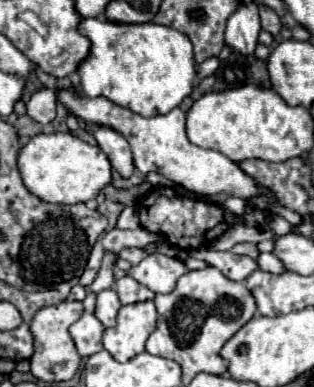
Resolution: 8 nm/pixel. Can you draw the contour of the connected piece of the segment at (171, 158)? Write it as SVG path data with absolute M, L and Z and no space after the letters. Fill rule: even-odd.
M58 91L58 101L76 117L82 117L88 123L94 125L108 125L120 133L124 133L124 137L128 139L130 147L132 147L132 155L134 155L134 165L140 173L162 173L164 177L168 177L170 181L174 181L176 185L184 187L188 193L196 193L196 195L218 195L224 193L228 197L240 197L244 201L254 199L254 197L264 197L270 203L276 203L272 191L264 189L262 185L258 185L248 173L244 173L240 169L238 163L234 163L232 159L228 159L226 155L222 155L220 151L214 149L202 149L196 147L188 141L186 137L186 113L176 107L166 115L156 115L156 117L142 117L138 113L132 113L130 109L124 109L104 97L98 99L88 99L82 95L74 95L70 91Z

